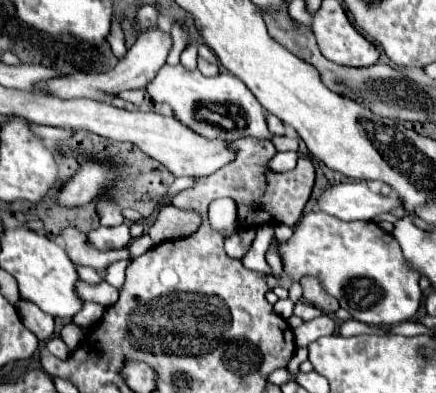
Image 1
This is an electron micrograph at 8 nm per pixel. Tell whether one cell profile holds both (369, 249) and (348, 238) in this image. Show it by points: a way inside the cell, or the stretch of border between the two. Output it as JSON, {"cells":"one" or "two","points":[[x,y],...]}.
{"cells":"one","points":[[357,245]]}

